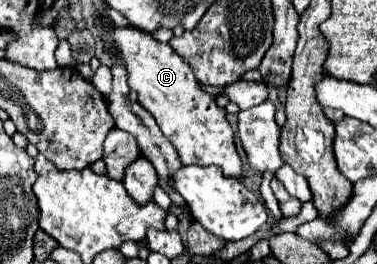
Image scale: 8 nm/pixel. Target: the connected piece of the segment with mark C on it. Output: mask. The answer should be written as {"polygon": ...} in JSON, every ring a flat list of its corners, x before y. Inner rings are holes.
{"polygon":[[94,17,94,27,98,29,110,59,126,63,130,89,138,93,138,103,152,113,164,137,176,147,182,165,220,165,226,175,240,177,242,161,234,147,226,113,216,105,212,95,200,89,190,65,184,63,170,45,156,41,150,33,140,31,134,25,118,27,112,19]]}

